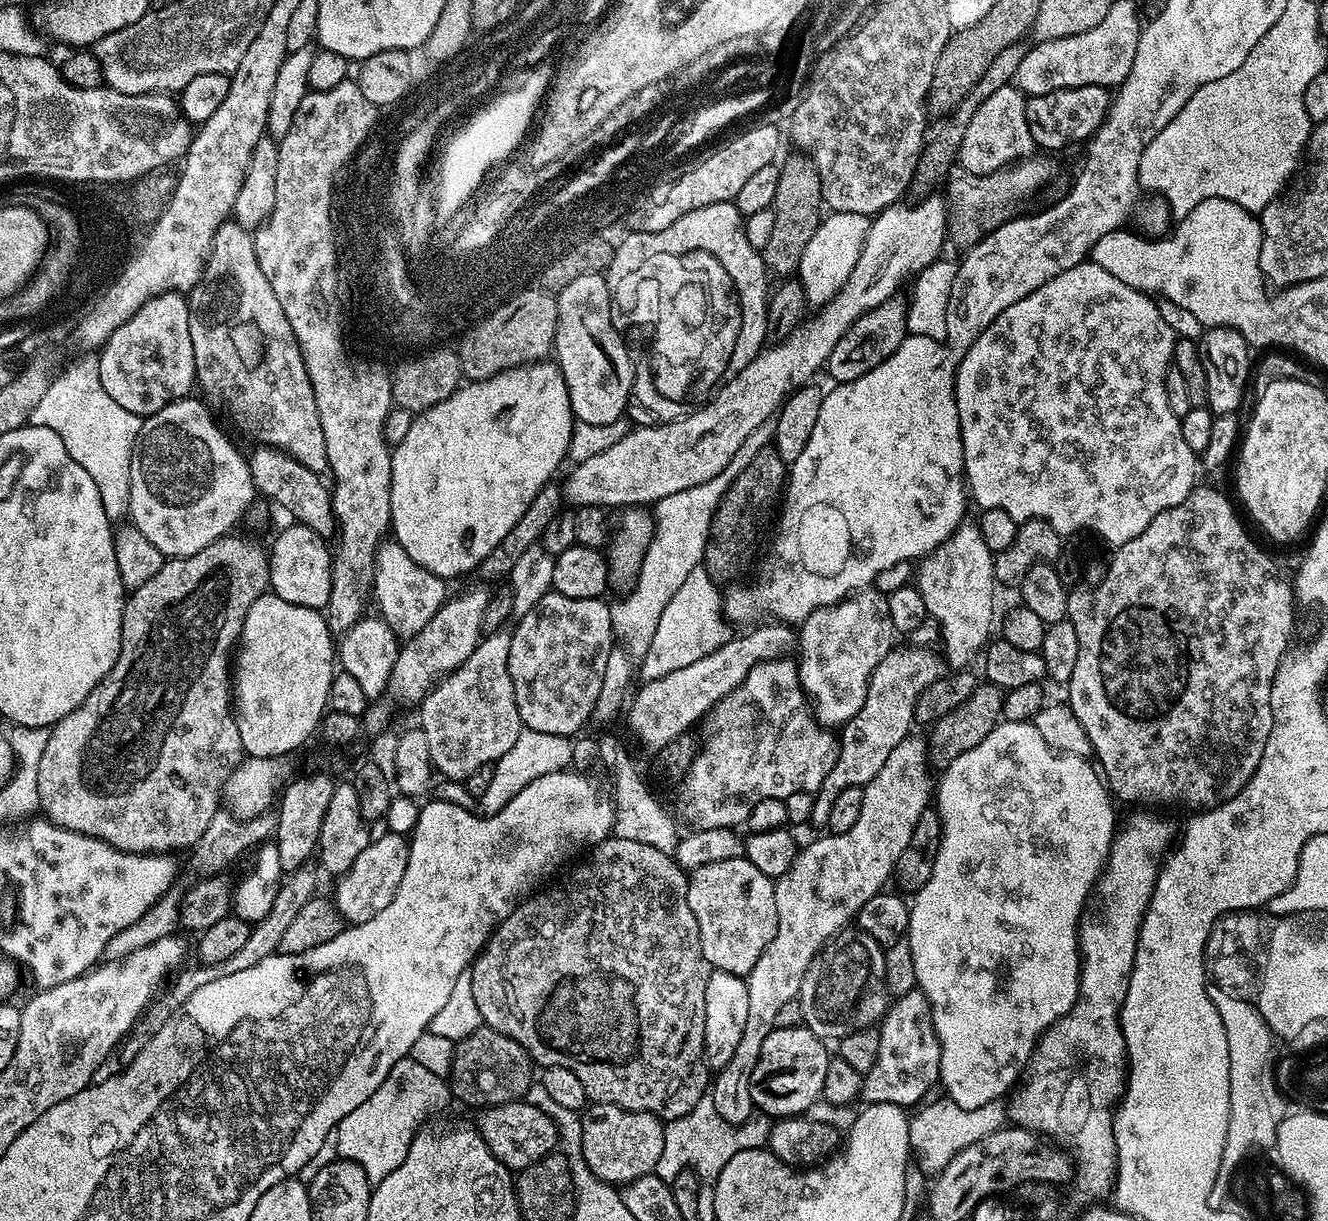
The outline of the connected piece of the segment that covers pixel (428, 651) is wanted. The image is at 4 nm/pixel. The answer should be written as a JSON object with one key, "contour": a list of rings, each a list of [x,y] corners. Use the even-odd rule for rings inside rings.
{"contour":[[[472,588],[461,596],[454,595],[434,614],[430,622],[414,637],[400,644],[394,670],[390,674],[387,695],[393,696],[400,704],[419,705],[420,701],[436,687],[444,677],[449,676],[474,650],[482,639],[483,615],[486,611],[490,592],[487,588]]]}

